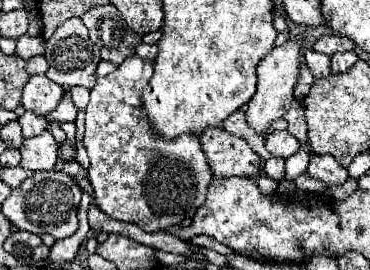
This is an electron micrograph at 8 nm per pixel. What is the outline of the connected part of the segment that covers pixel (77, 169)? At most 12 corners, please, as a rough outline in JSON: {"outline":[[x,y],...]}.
{"outline":[[57,160],[55,170],[67,172],[73,178],[87,178],[87,170],[79,162]]}

